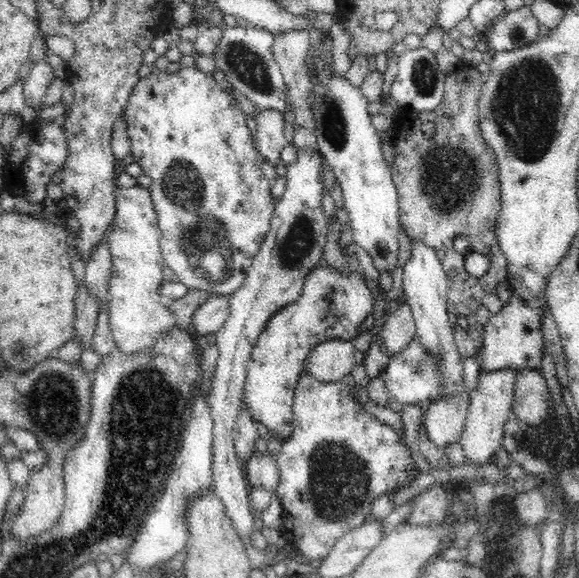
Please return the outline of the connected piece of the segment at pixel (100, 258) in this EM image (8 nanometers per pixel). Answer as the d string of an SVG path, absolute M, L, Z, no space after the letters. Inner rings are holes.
M110 225L104 233L104 237L92 251L92 255L88 257L88 261L85 265L85 287L89 291L92 297L97 297L101 303L104 303L104 299L108 297L107 287L110 275L110 270L112 269L110 261L110 250L108 249L107 237L112 231L112 226Z

